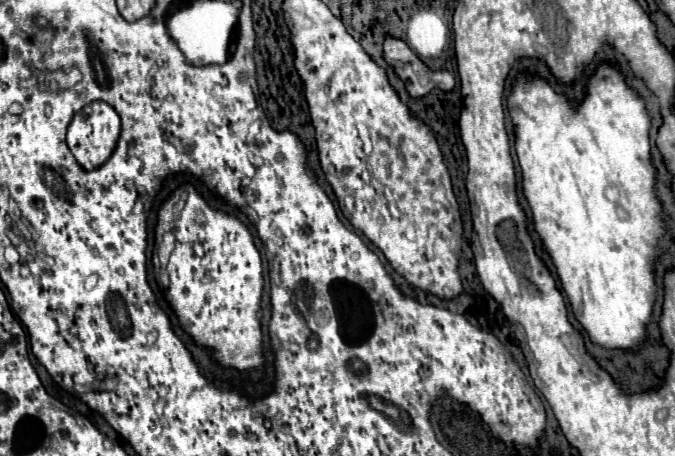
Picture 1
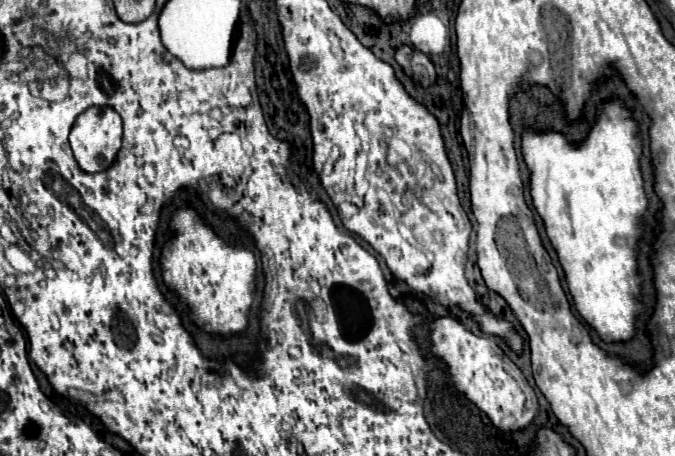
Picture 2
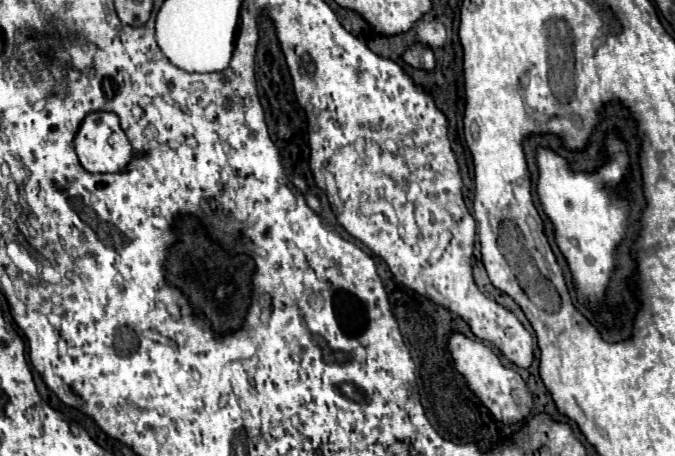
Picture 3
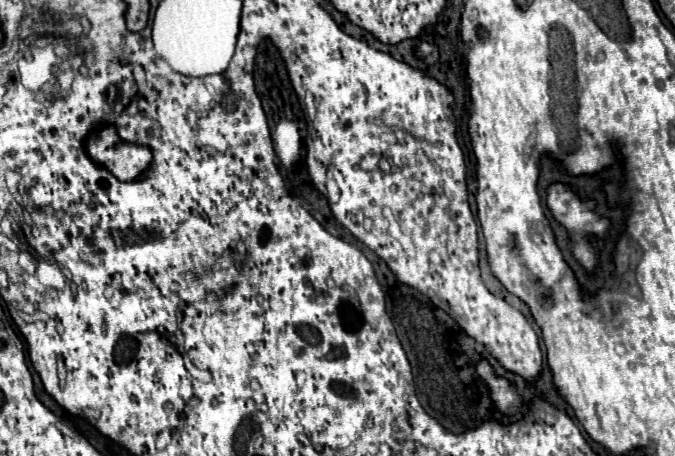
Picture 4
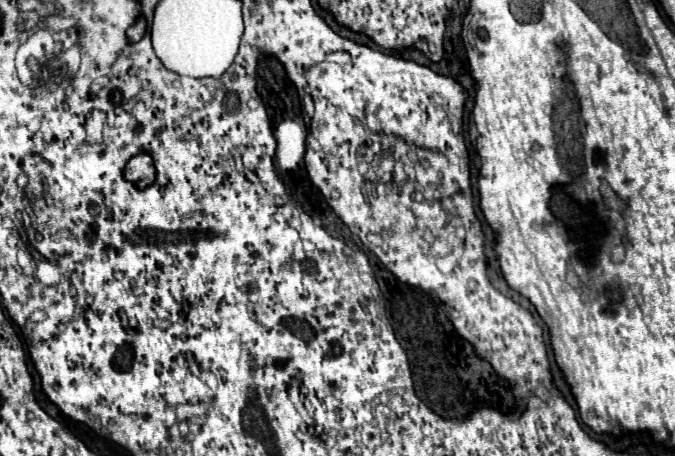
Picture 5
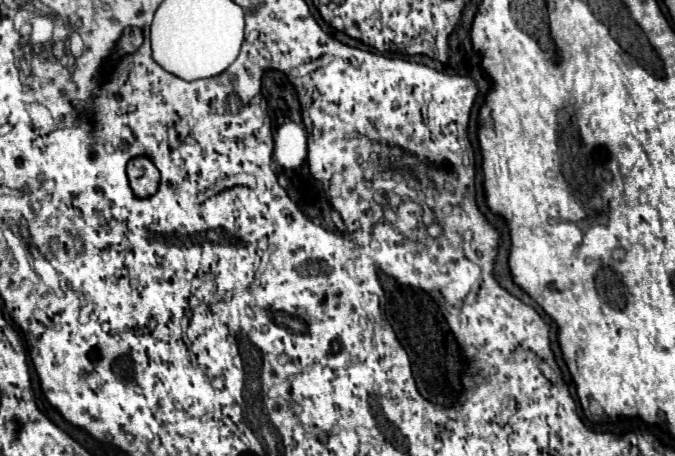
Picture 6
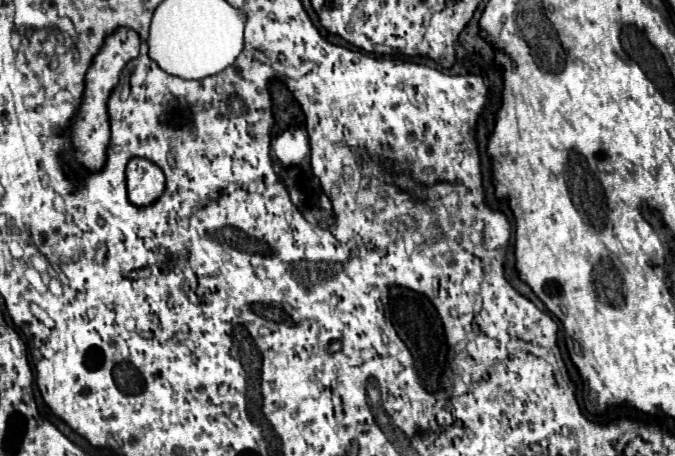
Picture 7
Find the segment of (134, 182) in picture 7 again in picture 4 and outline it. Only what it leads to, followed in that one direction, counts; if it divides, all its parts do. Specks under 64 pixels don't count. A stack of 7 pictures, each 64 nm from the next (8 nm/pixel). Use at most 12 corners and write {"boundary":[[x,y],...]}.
{"boundary":[[112,124],[92,132],[84,148],[118,180],[138,178],[148,148],[124,144]]}

